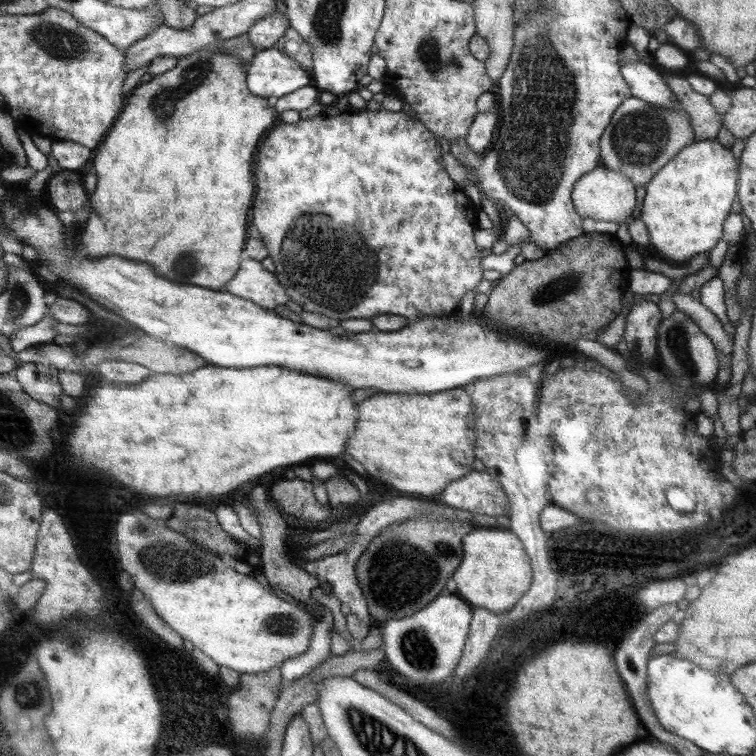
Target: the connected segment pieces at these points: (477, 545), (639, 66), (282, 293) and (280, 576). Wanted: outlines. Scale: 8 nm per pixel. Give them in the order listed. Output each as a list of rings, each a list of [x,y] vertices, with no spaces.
[[[475,528],[467,534],[464,540],[464,562],[460,562],[460,570],[456,570],[452,578],[458,585],[456,594],[460,599],[466,600],[473,608],[487,608],[492,612],[510,610],[532,586],[531,558],[524,552],[523,541],[519,535],[505,528]]]
[[[620,59],[620,64],[623,78],[631,88],[631,97],[640,98],[658,108],[670,108],[670,110],[678,104],[678,98],[670,91],[662,74],[652,64],[633,59],[629,61]]]
[[[245,258],[236,273],[227,283],[226,290],[240,298],[251,299],[266,310],[274,311],[278,305],[286,305],[291,299],[286,287],[266,270],[260,261]]]
[[[262,485],[254,486],[246,494],[247,506],[252,509],[253,514],[256,515],[257,521],[259,522],[261,528],[261,550],[260,554],[262,555],[262,562],[264,563],[263,567],[260,568],[268,579],[269,586],[272,588],[278,588],[283,591],[304,606],[312,609],[321,620],[323,617],[324,606],[318,601],[312,598],[311,591],[320,586],[319,580],[303,568],[300,568],[295,564],[294,560],[290,557],[287,552],[287,535],[286,528],[288,528],[288,521],[286,516],[280,512],[279,508],[274,504],[273,500],[269,496],[269,492]]]

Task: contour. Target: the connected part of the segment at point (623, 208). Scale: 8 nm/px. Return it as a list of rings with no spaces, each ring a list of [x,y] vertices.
[[[603,165],[591,170],[586,176],[579,178],[574,186],[573,199],[580,216],[596,218],[608,222],[622,223],[632,215],[636,208],[635,183],[619,170],[610,170]]]

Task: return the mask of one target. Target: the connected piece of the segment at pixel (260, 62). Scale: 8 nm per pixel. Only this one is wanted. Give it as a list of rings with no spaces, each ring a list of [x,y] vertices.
[[[275,46],[259,49],[246,64],[247,87],[252,94],[273,101],[310,84],[310,72]]]

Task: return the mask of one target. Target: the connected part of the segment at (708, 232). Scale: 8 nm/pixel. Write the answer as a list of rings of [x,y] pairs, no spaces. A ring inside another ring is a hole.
[[[702,139],[695,141],[692,145],[686,146],[682,152],[678,153],[667,165],[664,165],[655,177],[645,185],[646,195],[644,198],[640,218],[644,221],[647,229],[650,231],[651,246],[653,255],[658,259],[668,262],[672,265],[684,265],[684,260],[690,260],[690,258],[702,257],[702,252],[708,252],[710,249],[714,249],[719,244],[722,238],[722,224],[726,220],[726,216],[732,212],[732,204],[736,200],[737,186],[739,179],[739,164],[738,160],[734,158],[732,149],[723,146],[717,139]]]

